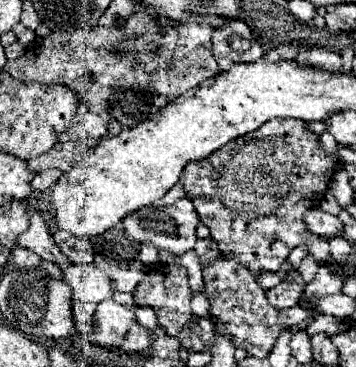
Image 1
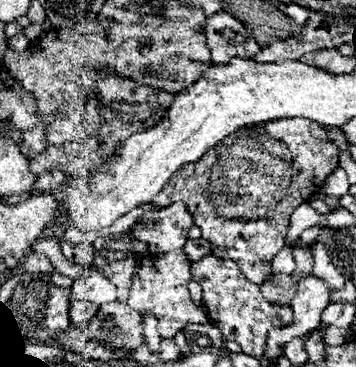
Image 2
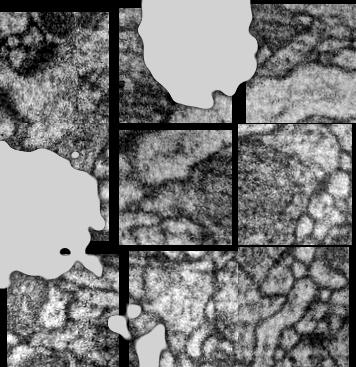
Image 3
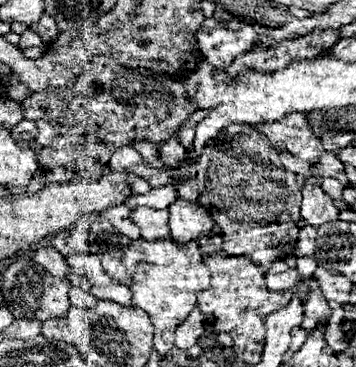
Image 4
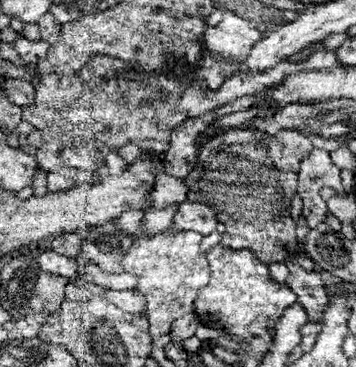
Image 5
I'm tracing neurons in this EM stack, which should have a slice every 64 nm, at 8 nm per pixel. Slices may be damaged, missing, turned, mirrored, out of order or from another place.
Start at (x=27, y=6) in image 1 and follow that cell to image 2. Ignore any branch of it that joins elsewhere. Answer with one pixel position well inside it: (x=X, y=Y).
(x=36, y=13)

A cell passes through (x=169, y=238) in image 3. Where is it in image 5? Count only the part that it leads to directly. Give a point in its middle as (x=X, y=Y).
(x=192, y=216)

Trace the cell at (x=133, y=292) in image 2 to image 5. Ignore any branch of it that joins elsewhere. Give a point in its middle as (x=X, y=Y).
(x=172, y=275)

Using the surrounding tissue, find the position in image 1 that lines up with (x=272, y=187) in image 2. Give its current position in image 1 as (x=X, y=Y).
(x=274, y=191)

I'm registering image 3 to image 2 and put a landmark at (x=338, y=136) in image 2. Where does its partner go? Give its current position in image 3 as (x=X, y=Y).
(x=336, y=133)

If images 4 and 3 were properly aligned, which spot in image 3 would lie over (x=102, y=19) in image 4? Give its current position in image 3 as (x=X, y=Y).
(x=93, y=32)

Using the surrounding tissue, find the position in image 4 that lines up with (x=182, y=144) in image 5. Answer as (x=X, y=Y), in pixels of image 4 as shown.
(x=186, y=133)

